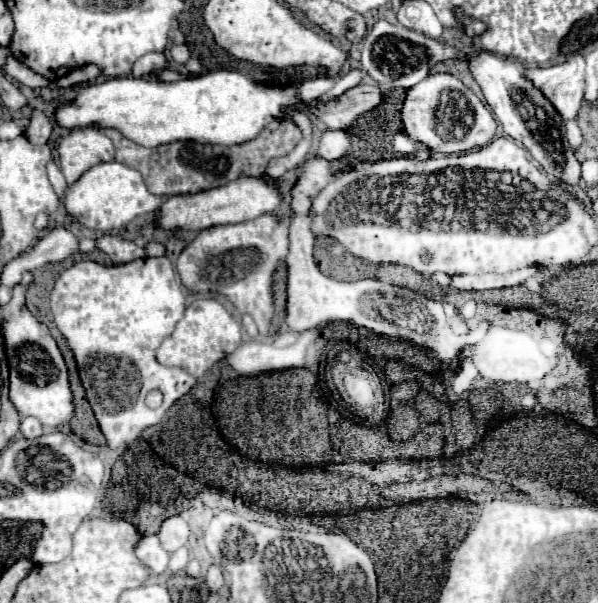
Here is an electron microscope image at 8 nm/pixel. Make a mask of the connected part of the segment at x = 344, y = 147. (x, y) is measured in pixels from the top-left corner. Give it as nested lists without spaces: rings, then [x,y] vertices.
[[[326,130],[320,138],[320,148],[318,148],[318,156],[326,158],[326,160],[338,160],[348,152],[350,140],[348,134],[342,130]]]

